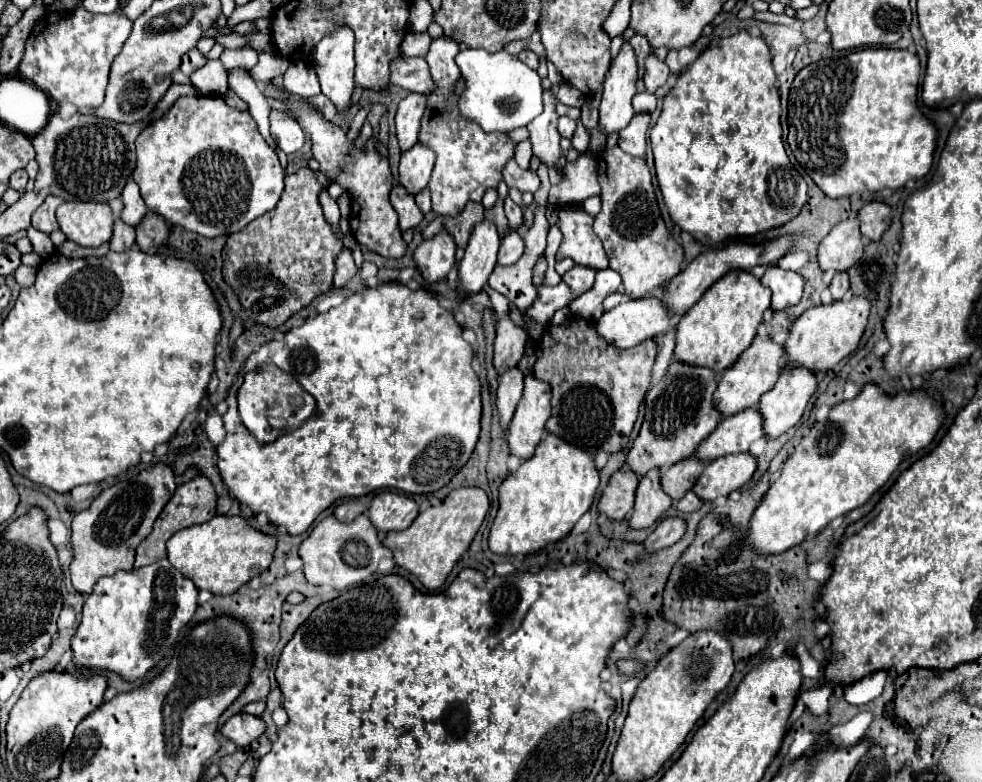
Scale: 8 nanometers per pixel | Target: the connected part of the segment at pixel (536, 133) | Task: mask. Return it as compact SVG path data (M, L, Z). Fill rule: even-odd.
M546 90L544 92L544 110L540 116L536 116L528 130L530 130L530 140L532 140L532 152L534 156L540 158L542 164L546 164L548 168L556 166L556 162L560 160L560 134L556 128L558 122L558 114L554 110L554 92Z

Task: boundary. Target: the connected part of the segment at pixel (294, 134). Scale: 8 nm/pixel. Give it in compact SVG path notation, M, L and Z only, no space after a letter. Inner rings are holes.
M272 110L270 114L270 132L278 148L284 150L286 154L300 150L306 140L306 134L300 128L300 124L290 114L280 112L280 110Z

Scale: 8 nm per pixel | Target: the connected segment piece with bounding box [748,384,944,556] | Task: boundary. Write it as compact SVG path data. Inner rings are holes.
M866 384L854 400L834 406L828 418L824 422L816 422L810 434L800 440L794 454L784 462L780 478L768 488L762 502L754 510L748 524L748 542L754 554L782 554L802 540L818 534L834 518L866 504L868 498L886 484L904 458L916 454L934 440L942 418L942 406L934 398L926 396L926 392L916 390L886 396L876 384Z

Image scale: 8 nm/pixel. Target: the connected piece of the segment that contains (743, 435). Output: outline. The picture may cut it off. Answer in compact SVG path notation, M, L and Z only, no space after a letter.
M750 408L736 416L722 418L716 430L698 446L694 456L708 464L720 456L748 452L748 446L758 438L764 438L762 416L758 410Z

